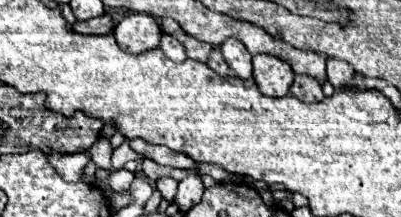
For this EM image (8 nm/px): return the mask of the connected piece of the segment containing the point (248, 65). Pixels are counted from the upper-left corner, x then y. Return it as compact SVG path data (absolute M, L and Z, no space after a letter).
M228 39L224 41L224 45L220 45L220 51L226 59L226 63L230 65L230 69L242 77L242 79L250 79L252 77L252 55L248 53L248 49L244 49L244 45L236 39Z

